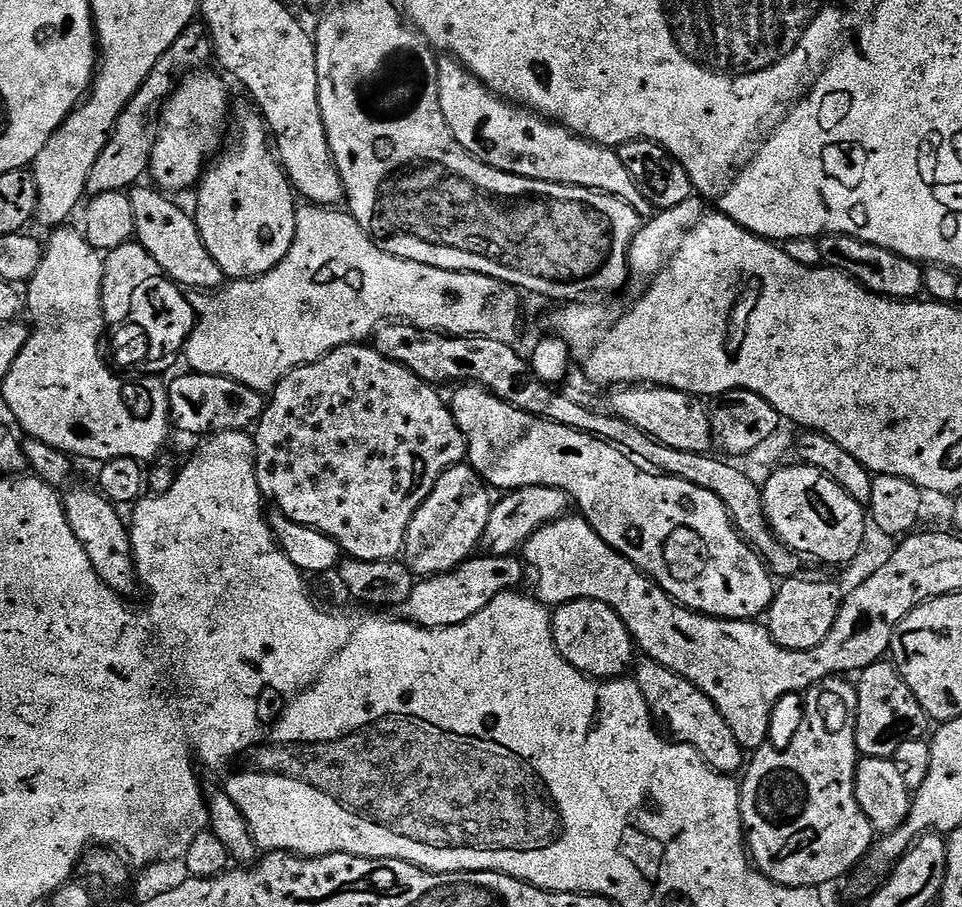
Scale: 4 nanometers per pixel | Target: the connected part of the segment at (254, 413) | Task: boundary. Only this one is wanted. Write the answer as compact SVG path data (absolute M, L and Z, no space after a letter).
M191 370L185 371L185 376L180 376L176 381L168 384L168 401L172 423L177 429L189 432L192 436L207 438L217 436L220 432L242 432L259 424L266 407L265 393L255 392L250 386L242 382L232 381L228 377L215 376L214 374L196 373Z

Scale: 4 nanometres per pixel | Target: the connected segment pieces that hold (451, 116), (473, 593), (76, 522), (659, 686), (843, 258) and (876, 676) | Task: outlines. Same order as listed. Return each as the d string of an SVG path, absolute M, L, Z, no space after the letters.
M448 54L438 60L438 98L442 102L442 118L446 118L450 134L454 134L454 142L478 158L478 162L538 182L604 192L626 202L642 218L657 215L658 209L638 190L634 178L630 178L630 170L622 166L619 151L575 136L563 124L496 95L469 68Z
M473 555L471 560L462 562L452 572L417 579L410 598L404 604L396 605L394 612L407 624L417 624L419 628L449 628L464 624L478 610L486 610L494 598L511 593L524 580L526 565L523 559L511 556Z
M95 487L67 489L63 497L64 513L70 522L70 530L74 530L74 538L82 542L82 550L86 550L86 558L90 558L90 566L106 582L110 590L128 598L138 588L136 575L136 556L132 553L132 534L129 525L120 517L121 509L111 504Z
M647 658L637 659L634 672L635 668L636 685L638 690L642 690L642 698L646 698L646 706L652 712L653 721L675 743L689 744L698 750L700 757L716 772L736 774L736 771L739 773L745 767L746 749L740 745L738 738L734 738L734 730L726 726L726 718L722 718L718 706L714 706L714 702L710 702L710 698L706 698L706 694L702 694L694 682Z
M821 236L819 242L822 258L827 267L837 268L880 296L889 296L891 300L909 301L924 292L924 268L915 260L907 260L897 252L867 244L853 236Z
M892 662L872 664L859 673L860 684L855 685L858 710L854 727L856 751L861 757L893 759L902 742L923 740L929 735L930 721L922 710L922 702L914 698L914 690L906 686L899 668Z

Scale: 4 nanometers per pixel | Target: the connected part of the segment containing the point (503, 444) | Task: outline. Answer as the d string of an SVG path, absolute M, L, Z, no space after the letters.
M467 383L453 392L456 393L452 400L450 396L450 407L456 425L468 443L467 463L484 479L485 484L505 490L530 486L550 486L562 490L575 507L576 504L580 507L577 508L579 515L599 534L602 542L634 562L634 566L643 570L683 608L701 612L703 616L717 616L720 620L755 621L767 613L776 596L774 577L764 565L764 559L741 538L732 523L732 515L710 490L702 490L702 486L694 486L676 476L642 470L607 440L599 440L597 436L579 432L570 426L538 420L499 400L493 392L487 392L479 384Z

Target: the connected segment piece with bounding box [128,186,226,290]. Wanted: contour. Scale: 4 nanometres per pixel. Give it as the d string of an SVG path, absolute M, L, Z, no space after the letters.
M137 186L128 192L130 198L130 206L134 206L134 226L136 227L135 239L141 246L148 251L150 258L154 258L154 262L158 262L158 266L162 266L165 276L174 283L179 284L184 290L216 290L225 283L226 277L224 269L218 266L218 262L214 258L210 258L210 250L208 244L202 242L202 234L200 233L200 225L184 208L179 208L175 204L171 195L165 194L159 187L144 188L145 186Z

